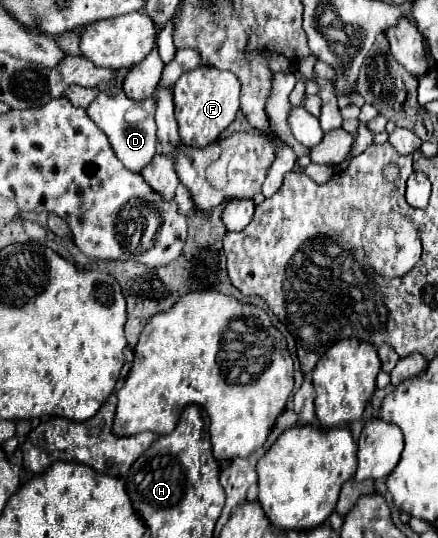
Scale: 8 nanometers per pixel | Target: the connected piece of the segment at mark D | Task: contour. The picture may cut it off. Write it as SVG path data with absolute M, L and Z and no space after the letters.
M110 87L106 91L100 91L100 95L96 95L96 99L86 109L88 117L94 119L100 131L104 131L104 135L108 137L120 163L134 173L140 173L156 153L158 137L156 137L156 123L154 123L154 101L156 97L134 103L126 97L126 93L120 87Z

